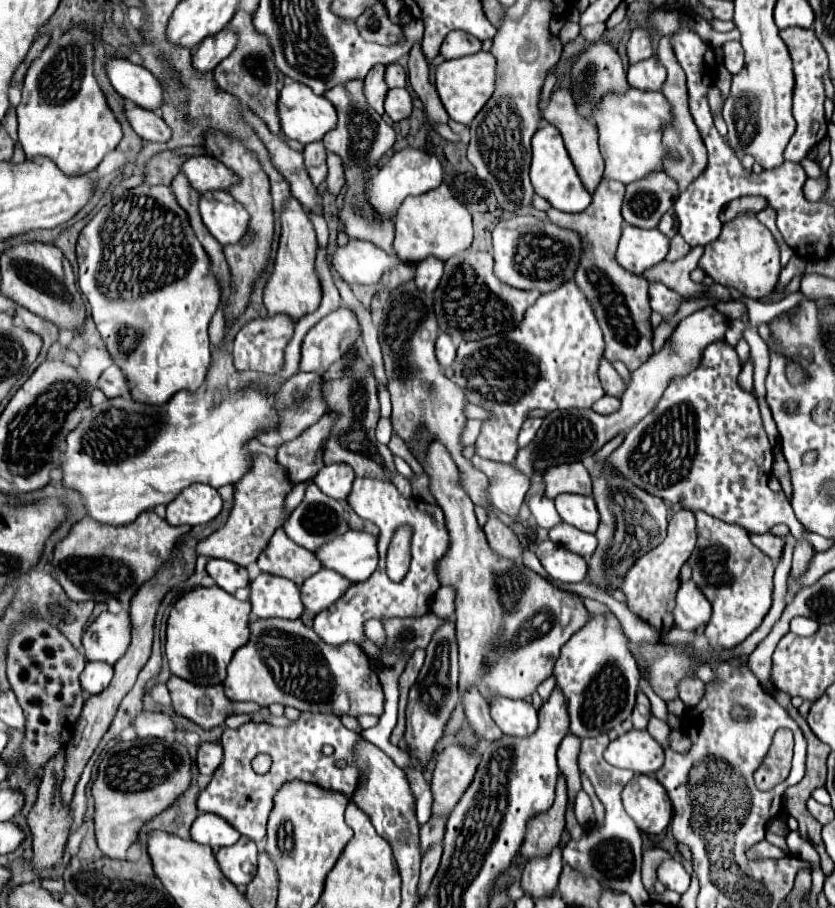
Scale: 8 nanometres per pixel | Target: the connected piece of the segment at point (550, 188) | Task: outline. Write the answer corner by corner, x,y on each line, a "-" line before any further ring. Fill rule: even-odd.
548,124
544,128
540,128
534,136
532,136
532,166
530,166
530,180
532,180
532,186
536,190
538,196
546,198
556,210
560,212
570,212
570,214
576,214
576,212
582,212
590,206
592,202
592,196
590,192
584,188
584,184
580,182
578,174
576,174
576,168
574,164
570,162
570,156
564,148
564,142
562,142
562,136
560,132

